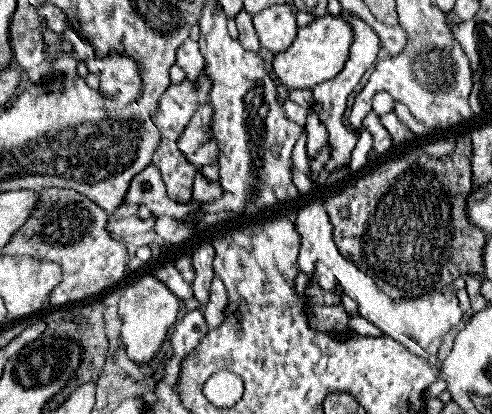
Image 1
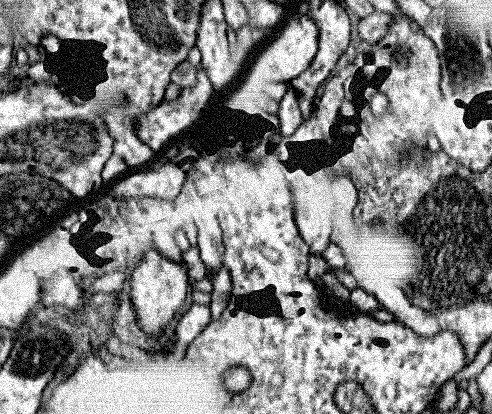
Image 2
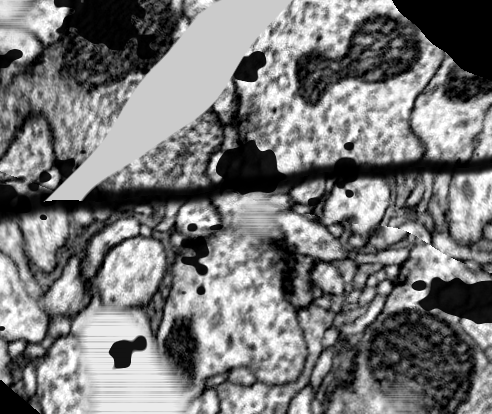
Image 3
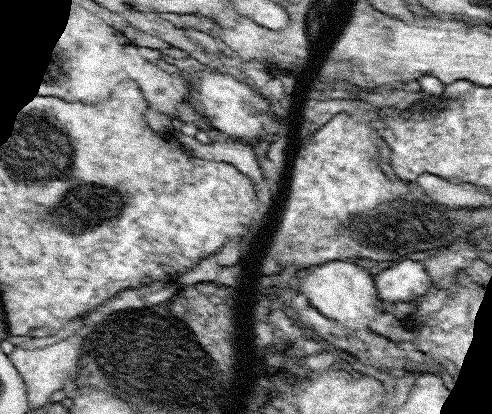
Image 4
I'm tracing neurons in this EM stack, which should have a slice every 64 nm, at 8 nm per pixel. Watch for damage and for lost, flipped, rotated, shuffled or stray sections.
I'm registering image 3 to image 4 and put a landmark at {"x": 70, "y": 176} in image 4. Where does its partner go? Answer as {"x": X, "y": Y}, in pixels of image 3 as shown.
{"x": 343, "y": 67}

